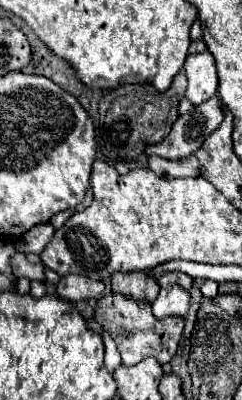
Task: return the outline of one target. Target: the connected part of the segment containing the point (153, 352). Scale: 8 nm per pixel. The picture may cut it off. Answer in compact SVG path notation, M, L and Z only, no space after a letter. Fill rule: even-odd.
M108 293L98 299L94 317L116 341L118 351L122 355L122 365L136 365L144 357L154 357L158 363L168 363L172 355L176 353L178 343L182 339L182 331L184 331L182 317L156 319L148 303L138 303L138 301L126 299L124 295L116 295L116 293Z

